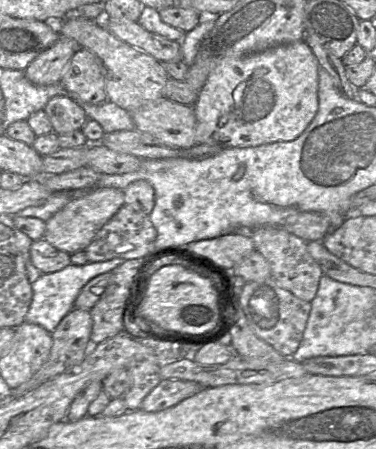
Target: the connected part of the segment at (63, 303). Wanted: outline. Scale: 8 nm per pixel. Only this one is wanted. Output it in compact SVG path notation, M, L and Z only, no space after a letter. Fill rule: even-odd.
M115 258L103 262L88 262L83 266L70 264L64 269L43 274L33 283L33 297L25 316L25 322L43 327L53 333L61 320L74 308L74 303L82 288L93 278L106 272L112 272L126 260Z

